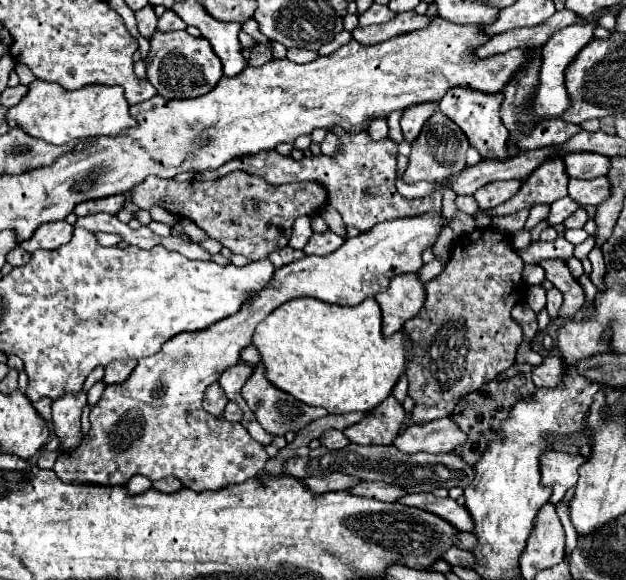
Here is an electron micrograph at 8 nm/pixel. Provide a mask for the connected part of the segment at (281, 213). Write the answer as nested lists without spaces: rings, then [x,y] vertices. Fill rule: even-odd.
[[[235,171],[215,181],[177,181],[151,175],[131,189],[131,201],[143,211],[161,207],[173,215],[191,219],[223,247],[259,261],[267,259],[269,253],[279,251],[289,243],[297,217],[319,213],[327,205],[327,189],[315,181],[271,185],[265,179],[245,171]]]

